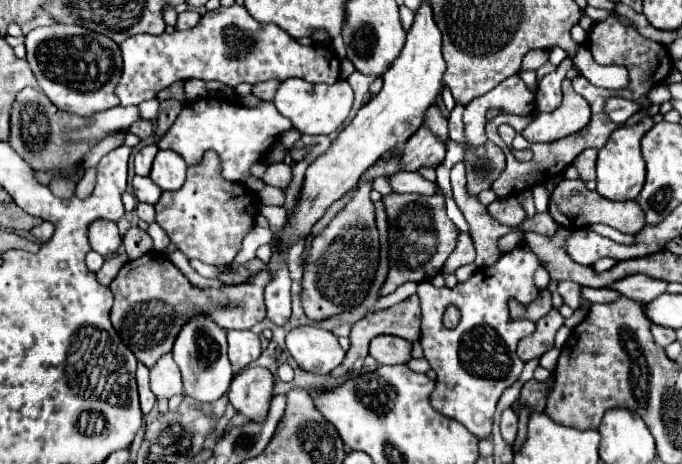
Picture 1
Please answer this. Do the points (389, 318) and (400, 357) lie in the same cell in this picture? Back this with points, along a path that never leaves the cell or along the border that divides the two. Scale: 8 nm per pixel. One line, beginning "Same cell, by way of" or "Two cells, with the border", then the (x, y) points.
Two cells, with the border (369, 355), (370, 343), (377, 336), (391, 335), (402, 338), (406, 341)

